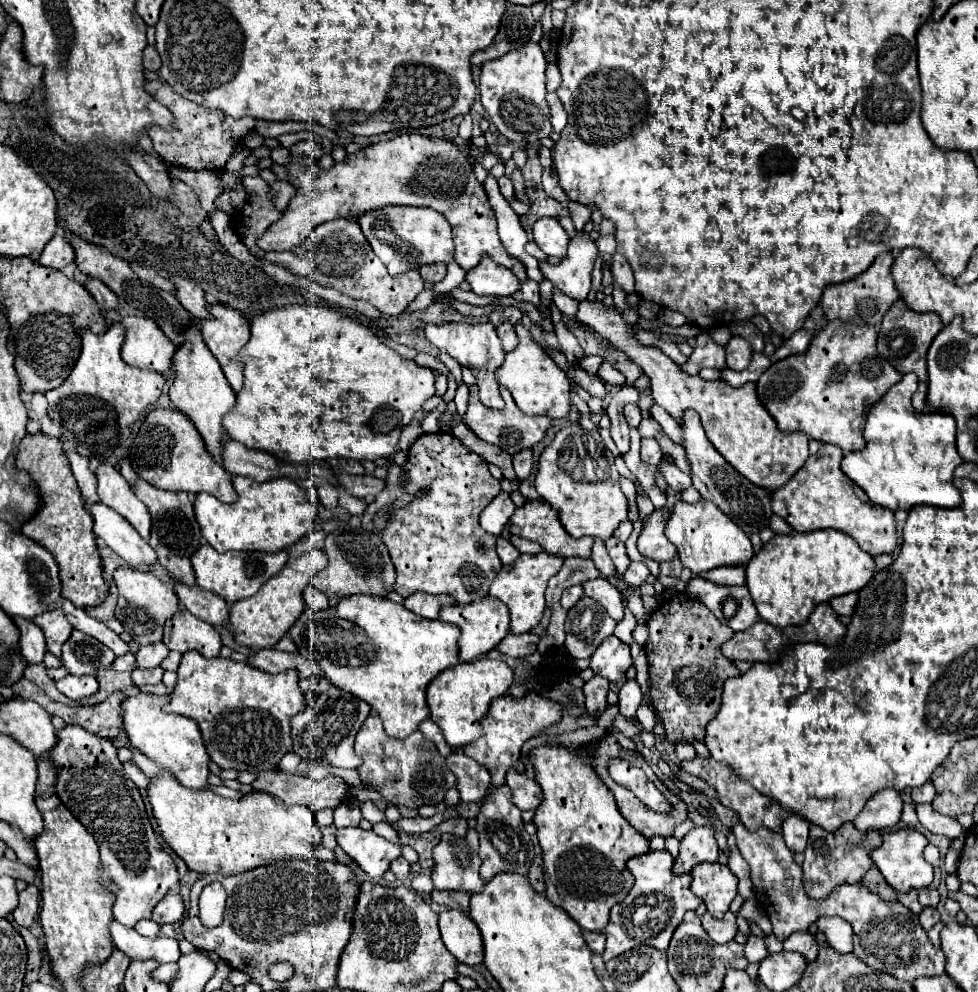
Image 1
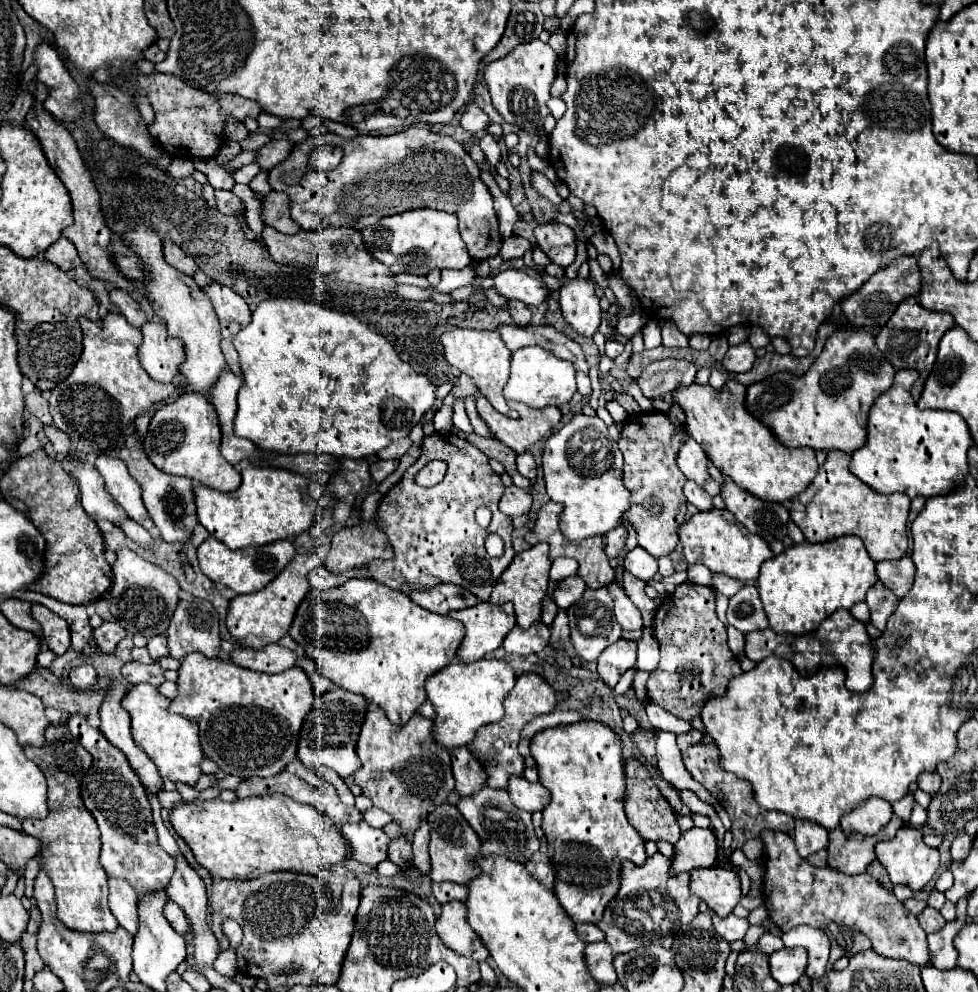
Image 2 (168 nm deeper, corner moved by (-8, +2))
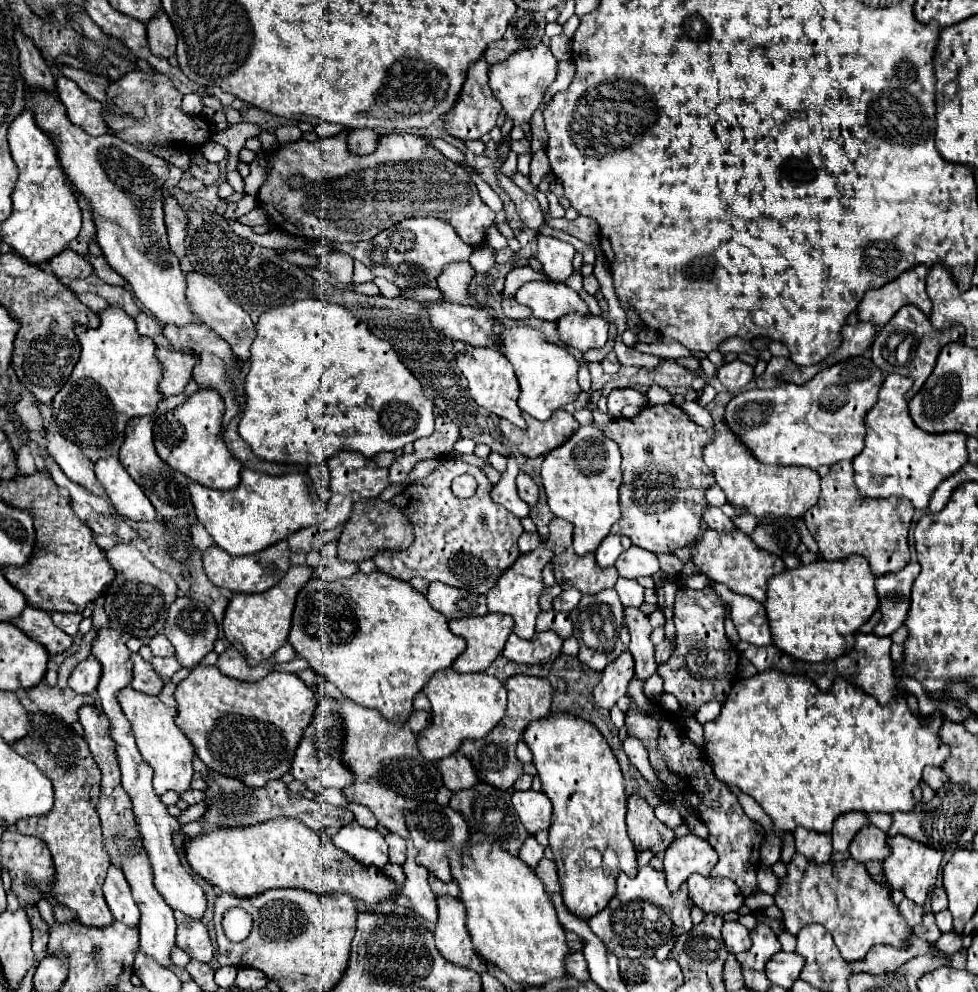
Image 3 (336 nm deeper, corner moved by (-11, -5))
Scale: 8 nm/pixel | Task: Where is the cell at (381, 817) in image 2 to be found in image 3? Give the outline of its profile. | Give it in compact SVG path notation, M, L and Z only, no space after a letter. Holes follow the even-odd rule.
M351 803L351 805L345 805L345 809L349 809L349 811L353 811L353 815L355 815L355 819L363 825L363 827L371 827L371 829L375 829L377 827L377 821L375 821L375 815L367 809L367 807L361 807L361 805L357 805L357 803Z

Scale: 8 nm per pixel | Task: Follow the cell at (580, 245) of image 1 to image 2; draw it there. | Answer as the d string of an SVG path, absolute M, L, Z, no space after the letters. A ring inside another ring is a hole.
M588 278L572 280L559 289L558 301L564 320L586 338L592 338L600 326L600 304Z

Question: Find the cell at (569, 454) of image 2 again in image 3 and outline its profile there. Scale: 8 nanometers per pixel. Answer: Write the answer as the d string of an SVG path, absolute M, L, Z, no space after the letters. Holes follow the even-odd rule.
M581 425L563 445L545 455L541 465L541 483L547 491L547 505L555 517L573 523L573 549L577 555L593 553L603 537L609 535L611 525L621 519L621 477L619 447L595 425Z

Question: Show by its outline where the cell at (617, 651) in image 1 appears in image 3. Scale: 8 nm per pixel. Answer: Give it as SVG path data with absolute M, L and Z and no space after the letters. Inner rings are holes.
M623 651L607 669L603 669L603 677L597 683L593 697L599 703L599 707L611 709L625 693L627 685L633 679L633 657L629 651Z

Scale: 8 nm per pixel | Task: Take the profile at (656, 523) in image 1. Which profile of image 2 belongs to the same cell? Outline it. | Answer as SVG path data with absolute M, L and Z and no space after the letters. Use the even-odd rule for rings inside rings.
M650 410L650 412L640 412L640 414L632 414L624 420L622 426L622 434L618 440L618 448L624 456L624 486L630 490L630 508L628 514L624 514L624 520L630 522L636 530L638 536L638 544L650 552L654 558L666 556L670 554L676 544L678 544L678 528L684 524L684 516L686 516L686 498L684 498L684 482L686 476L680 472L678 464L676 464L676 456L680 446L688 440L688 432L684 430L684 426L676 426L670 418L666 418L664 412L658 410Z

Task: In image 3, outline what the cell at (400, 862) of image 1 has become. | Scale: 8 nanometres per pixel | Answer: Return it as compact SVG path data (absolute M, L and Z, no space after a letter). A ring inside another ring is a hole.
M391 833L385 837L387 845L389 845L389 861L391 863L397 863L397 865L403 865L405 863L405 843L399 835Z

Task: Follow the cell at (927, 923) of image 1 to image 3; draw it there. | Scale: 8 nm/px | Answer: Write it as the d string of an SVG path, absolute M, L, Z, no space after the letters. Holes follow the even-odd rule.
M927 911L923 915L923 923L913 929L913 935L919 937L919 939L925 939L929 943L935 943L941 937L941 931L939 931L939 927L935 923L935 915L931 911Z

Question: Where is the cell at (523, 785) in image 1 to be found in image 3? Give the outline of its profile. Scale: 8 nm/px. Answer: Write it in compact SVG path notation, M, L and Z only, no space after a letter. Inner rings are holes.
M513 791L511 803L515 807L517 817L533 835L539 829L549 829L551 825L551 801L545 793L529 791Z

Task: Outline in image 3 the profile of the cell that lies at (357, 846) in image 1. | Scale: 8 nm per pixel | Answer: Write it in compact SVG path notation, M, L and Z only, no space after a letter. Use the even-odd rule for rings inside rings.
M359 823L343 825L333 835L333 843L365 865L375 865L381 869L389 863L387 843L385 843L383 835L375 829L367 829Z

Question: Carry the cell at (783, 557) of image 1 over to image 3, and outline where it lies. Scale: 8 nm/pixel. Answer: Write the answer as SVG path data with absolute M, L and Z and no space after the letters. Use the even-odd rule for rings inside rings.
M849 555L839 561L817 559L767 581L765 611L773 643L787 655L801 661L837 659L853 645L853 637L877 611L879 597L873 587L873 573L863 555Z

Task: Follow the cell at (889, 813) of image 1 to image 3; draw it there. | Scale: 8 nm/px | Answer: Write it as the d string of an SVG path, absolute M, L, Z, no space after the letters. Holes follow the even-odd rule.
M851 811L851 813L843 813L835 825L833 825L833 831L831 831L831 837L833 837L833 849L835 851L847 851L851 839L863 829L871 825L869 821L869 815L863 813L863 811Z

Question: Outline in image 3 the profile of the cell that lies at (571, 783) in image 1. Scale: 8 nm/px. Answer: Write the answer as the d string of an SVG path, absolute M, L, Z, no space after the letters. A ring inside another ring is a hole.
M551 713L545 719L533 721L525 729L523 739L533 753L533 765L543 783L543 793L553 803L549 847L555 855L563 903L575 917L587 921L607 907L615 895L619 873L625 871L635 877L639 871L637 851L625 825L627 795L621 767L601 731L585 719L569 713ZM587 849L597 849L601 859L607 849L615 851L617 865L609 867L601 861L599 867L589 867L585 861Z

